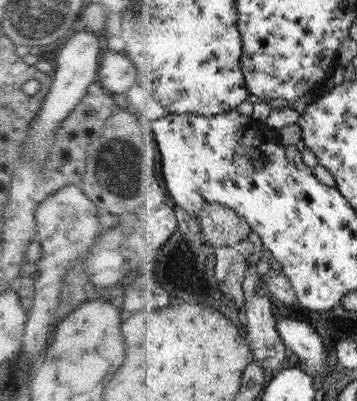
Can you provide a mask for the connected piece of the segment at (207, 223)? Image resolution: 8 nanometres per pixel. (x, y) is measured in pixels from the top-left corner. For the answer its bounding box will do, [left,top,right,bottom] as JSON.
[198,204,253,248]

